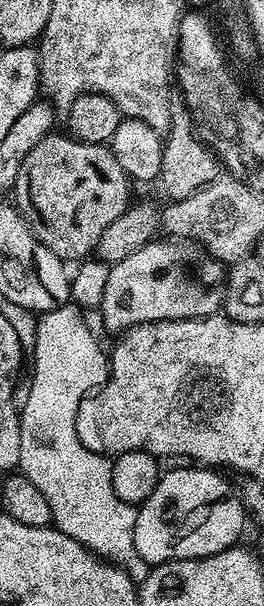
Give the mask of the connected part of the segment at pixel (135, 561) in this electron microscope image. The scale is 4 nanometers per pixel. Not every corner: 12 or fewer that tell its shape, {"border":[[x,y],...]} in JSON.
{"border":[[64,303],[37,320],[20,474],[52,526],[146,579],[138,508],[75,415],[109,356]]}

